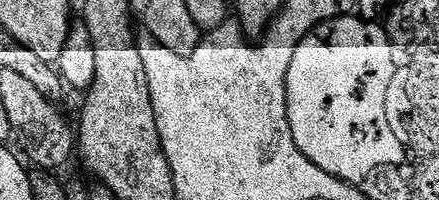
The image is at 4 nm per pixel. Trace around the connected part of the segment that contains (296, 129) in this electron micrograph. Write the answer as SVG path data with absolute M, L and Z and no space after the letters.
M357 17L323 23L298 49L286 87L291 135L299 151L320 170L354 184L374 166L401 159L404 151L391 135L391 128L397 133L405 133L405 129L397 125L397 121L405 121L405 117L397 117L397 109L401 109L401 101L409 101L409 97L397 97L397 86L390 82L393 75L390 54L385 35L375 27L359 23Z

